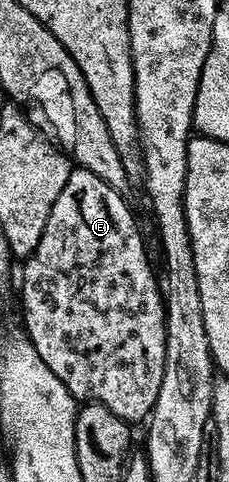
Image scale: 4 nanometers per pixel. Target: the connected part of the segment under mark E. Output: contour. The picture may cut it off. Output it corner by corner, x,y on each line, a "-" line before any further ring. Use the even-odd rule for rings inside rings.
77,166
66,181
66,189
58,193
58,201
54,201
54,209
50,209
50,217
46,221
46,229
42,233
42,241
38,241
38,249
23,260
24,267
24,327
26,338
38,349
38,357
46,361
50,373
58,377
66,385
68,392
77,401
91,401
106,405
119,419
129,425
147,420
152,414
152,406
158,401
158,389
162,385
162,373
166,361
166,325
164,324
164,297
158,275
152,272
148,264
148,255
144,252
144,239
136,228
136,219
128,208
129,200
120,195
102,177
90,173
85,167

